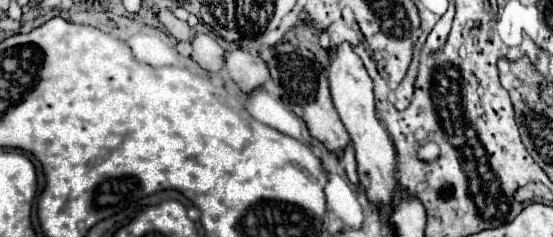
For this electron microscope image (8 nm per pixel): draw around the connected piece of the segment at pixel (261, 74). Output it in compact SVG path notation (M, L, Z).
M234 49L226 55L224 67L232 81L244 91L250 93L252 89L260 87L264 81L270 79L266 63L258 55L244 53L242 49Z

